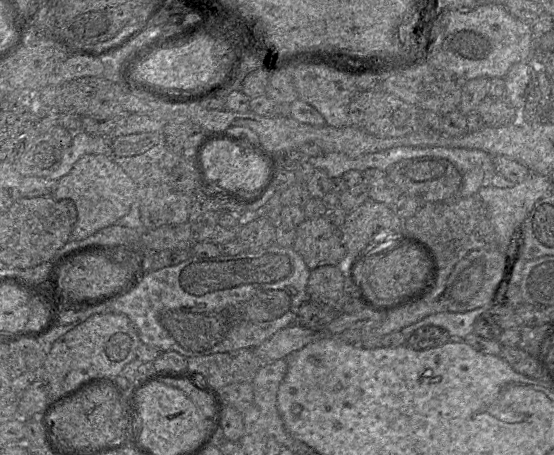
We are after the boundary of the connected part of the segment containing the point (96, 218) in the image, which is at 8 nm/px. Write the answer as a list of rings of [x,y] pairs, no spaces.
[[[106,154],[84,155],[70,172],[57,182],[58,187],[52,197],[70,199],[77,210],[77,222],[70,235],[70,241],[83,240],[100,229],[117,223],[136,201],[136,183]]]

